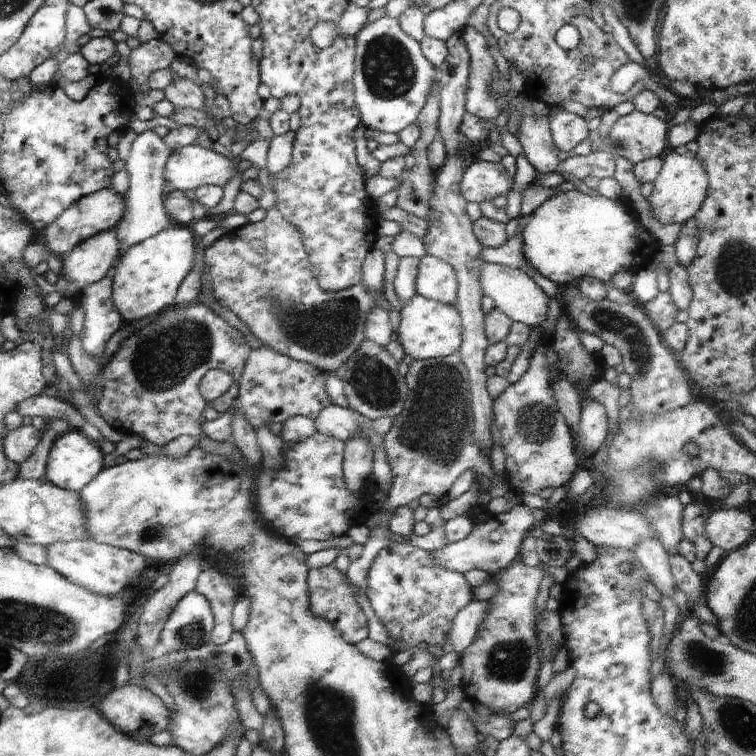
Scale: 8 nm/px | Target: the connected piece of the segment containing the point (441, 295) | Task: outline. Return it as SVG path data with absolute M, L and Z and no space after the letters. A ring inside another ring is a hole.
M424 255L418 265L416 292L427 299L455 306L458 281L454 268L432 255Z

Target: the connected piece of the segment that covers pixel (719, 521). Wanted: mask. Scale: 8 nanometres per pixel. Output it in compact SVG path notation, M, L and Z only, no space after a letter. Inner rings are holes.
M729 507L712 511L704 530L713 546L729 551L747 545L755 531L748 512Z

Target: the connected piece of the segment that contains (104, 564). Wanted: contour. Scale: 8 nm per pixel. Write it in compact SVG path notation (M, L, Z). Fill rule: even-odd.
M71 540L46 546L46 565L67 578L72 584L92 592L112 596L137 581L146 566L146 557L128 549L88 540Z

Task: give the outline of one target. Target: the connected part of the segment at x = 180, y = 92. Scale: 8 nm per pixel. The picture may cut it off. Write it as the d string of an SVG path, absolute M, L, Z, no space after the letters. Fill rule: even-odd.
M179 78L178 81L172 80L163 91L165 99L175 107L203 111L206 108L207 100L200 84L194 84L186 78Z

